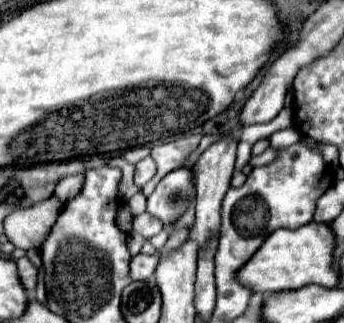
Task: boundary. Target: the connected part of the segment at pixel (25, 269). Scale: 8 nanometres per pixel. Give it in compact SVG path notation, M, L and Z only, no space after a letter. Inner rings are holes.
M28 257L18 259L18 275L22 279L22 285L28 291L34 291L36 289L36 283L38 283L38 267L34 267Z

